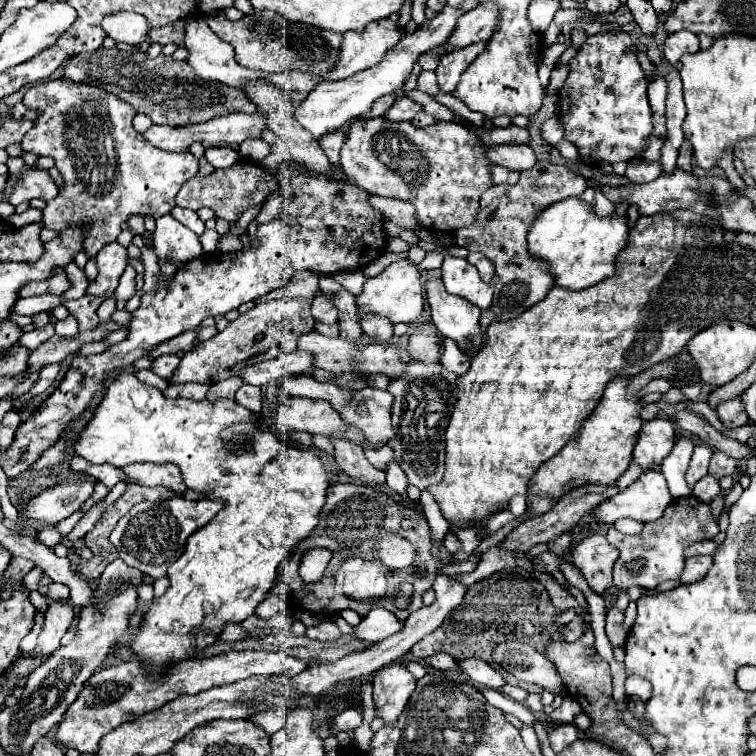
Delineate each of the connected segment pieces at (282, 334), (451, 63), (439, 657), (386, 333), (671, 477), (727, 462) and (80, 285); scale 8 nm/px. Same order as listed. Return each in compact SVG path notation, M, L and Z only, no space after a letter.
M295 297L295 299L275 299L279 301L279 311L271 311L271 301L259 303L247 313L239 315L235 321L229 323L229 327L221 333L217 333L213 339L201 341L195 351L189 351L183 355L179 369L175 371L173 379L169 383L217 383L223 379L229 379L237 375L243 367L257 365L261 361L273 359L281 353L289 353L297 347L299 335L311 331L315 327L315 321L309 313L309 299Z
M479 41L479 43L473 43L473 45L467 45L463 49L453 49L449 53L445 53L435 69L435 75L437 75L437 83L441 87L443 93L451 93L455 89L455 85L459 83L459 77L461 73L467 69L467 65L479 55L485 51L485 43Z
M437 653L435 657L429 657L429 659L425 659L425 661L427 661L431 667L435 667L435 669L439 671L462 671L457 660L453 659L450 655L447 655L447 653Z
M359 313L359 325L365 335L369 335L377 343L391 341L393 337L393 323L389 319L383 319L383 315L361 315Z
M681 437L675 443L673 451L669 453L669 457L661 463L661 471L663 471L665 479L667 479L671 495L675 499L691 495L691 489L689 489L689 485L685 481L685 471L689 467L689 459L693 455L693 447L695 447L695 443L691 439Z
M715 451L711 457L711 465L709 465L709 473L717 475L717 477L725 477L731 475L737 469L735 459L731 459L727 453L723 451Z
M71 261L71 263L65 267L65 271L67 271L67 277L69 277L69 281L71 281L71 289L67 289L67 291L63 293L63 299L69 301L69 299L79 299L79 297L83 297L83 295L85 295L85 289L87 289L87 277L85 277L83 269L79 269L77 263Z

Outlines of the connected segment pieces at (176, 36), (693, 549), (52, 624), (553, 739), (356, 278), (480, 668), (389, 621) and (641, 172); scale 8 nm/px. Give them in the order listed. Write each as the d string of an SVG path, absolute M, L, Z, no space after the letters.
M179 19L175 23L169 23L169 25L163 25L163 27L157 27L149 33L147 41L161 43L161 45L167 45L167 43L181 45L183 43L183 27L185 27L183 19Z
M697 541L685 553L687 553L687 557L693 557L693 555L713 555L715 549L717 549L715 541Z
M69 601L51 603L45 611L45 625L37 639L35 653L43 655L43 657L51 655L59 647L59 641L67 633L73 619L75 619L75 611Z
M573 724L555 726L548 734L549 743L556 754L563 751L578 738L578 729Z
M355 269L355 271L339 271L333 275L333 279L337 283L343 283L347 285L347 289L353 293L353 295L359 295L363 291L363 283L365 283L365 275L361 269Z
M465 659L461 661L463 671L469 675L469 679L479 685L479 687L491 687L491 689L501 689L505 685L505 679L499 671L495 671L489 663L479 661L479 659Z
M373 607L367 613L367 617L363 617L363 621L357 627L353 627L351 637L357 637L359 641L375 643L379 639L387 639L401 627L403 627L403 623L391 611L387 611L383 607Z
M635 159L635 161L629 161L625 177L631 179L633 183L645 183L645 181L653 181L661 171L663 169L659 161L645 163L645 159Z

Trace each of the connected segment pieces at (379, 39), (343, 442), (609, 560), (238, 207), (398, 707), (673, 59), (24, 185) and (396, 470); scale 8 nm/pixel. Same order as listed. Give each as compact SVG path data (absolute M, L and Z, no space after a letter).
M391 19L369 23L359 33L347 31L343 35L339 59L325 81L339 81L373 67L399 39L399 27Z
M329 437L329 439L335 447L335 463L341 467L343 473L351 475L361 483L371 483L371 485L385 483L385 473L371 467L359 445L355 445L349 439L339 439L339 437Z
M595 533L585 537L575 549L573 549L573 563L583 573L585 581L591 585L593 591L603 593L611 587L611 573L613 565L617 561L617 547L611 545L605 535Z
M239 157L239 163L235 163L227 169L215 169L207 177L197 175L197 177L185 181L181 191L177 193L177 205L193 209L193 211L197 211L201 207L211 207L217 217L221 217L225 221L237 221L245 209L249 209L257 203L263 203L267 199L267 195L277 191L277 187L279 187L279 183L277 183L275 175L265 171L259 163Z
M391 663L373 675L375 711L385 723L395 723L413 693L417 679L401 663Z
M677 31L677 33L671 33L663 45L663 55L665 59L673 65L673 67L679 67L681 65L681 57L685 53L697 53L701 47L699 47L699 39L695 33L691 31Z
M25 169L21 179L17 181L13 193L9 195L9 201L17 207L23 201L29 199L55 199L55 195L59 195L59 187L55 185L55 181L51 179L51 175L47 171L41 169Z
M391 461L389 465L387 465L387 485L397 493L397 495L407 495L405 493L405 487L407 487L407 477L403 475L403 471L401 471L401 467L395 463L395 461Z

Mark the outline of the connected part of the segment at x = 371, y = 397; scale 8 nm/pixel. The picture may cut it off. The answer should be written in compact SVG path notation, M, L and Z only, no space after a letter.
M309 373L305 375L295 375L295 377L287 377L283 381L283 391L287 391L289 395L299 395L299 397L309 397L309 399L325 399L331 403L331 407L335 407L335 411L339 411L339 415L347 421L347 423L353 423L357 425L367 443L369 445L385 445L391 435L393 435L393 429L391 429L391 405L393 405L393 395L389 391L381 391L381 389L373 389L373 387L367 387L367 389L361 389L361 391L353 391L353 389L347 389L343 385L335 385L335 383L321 383L317 379L313 379Z

